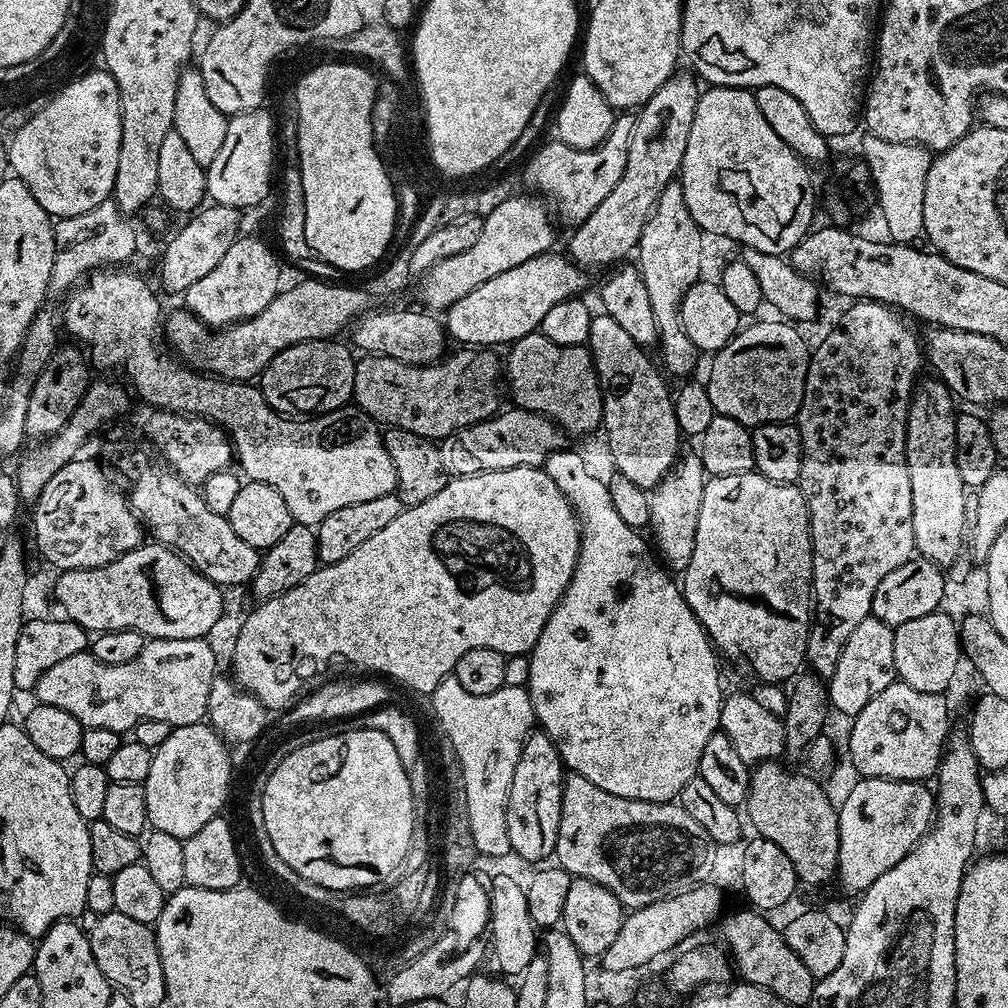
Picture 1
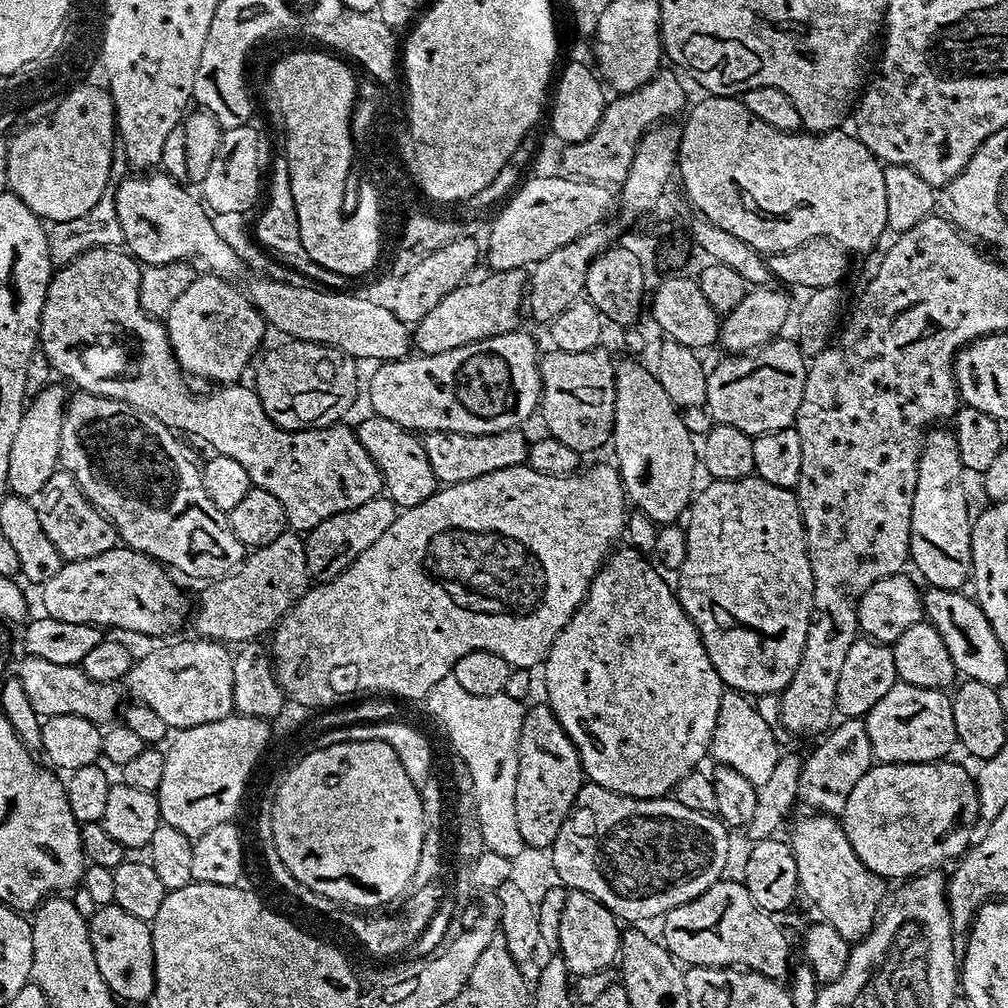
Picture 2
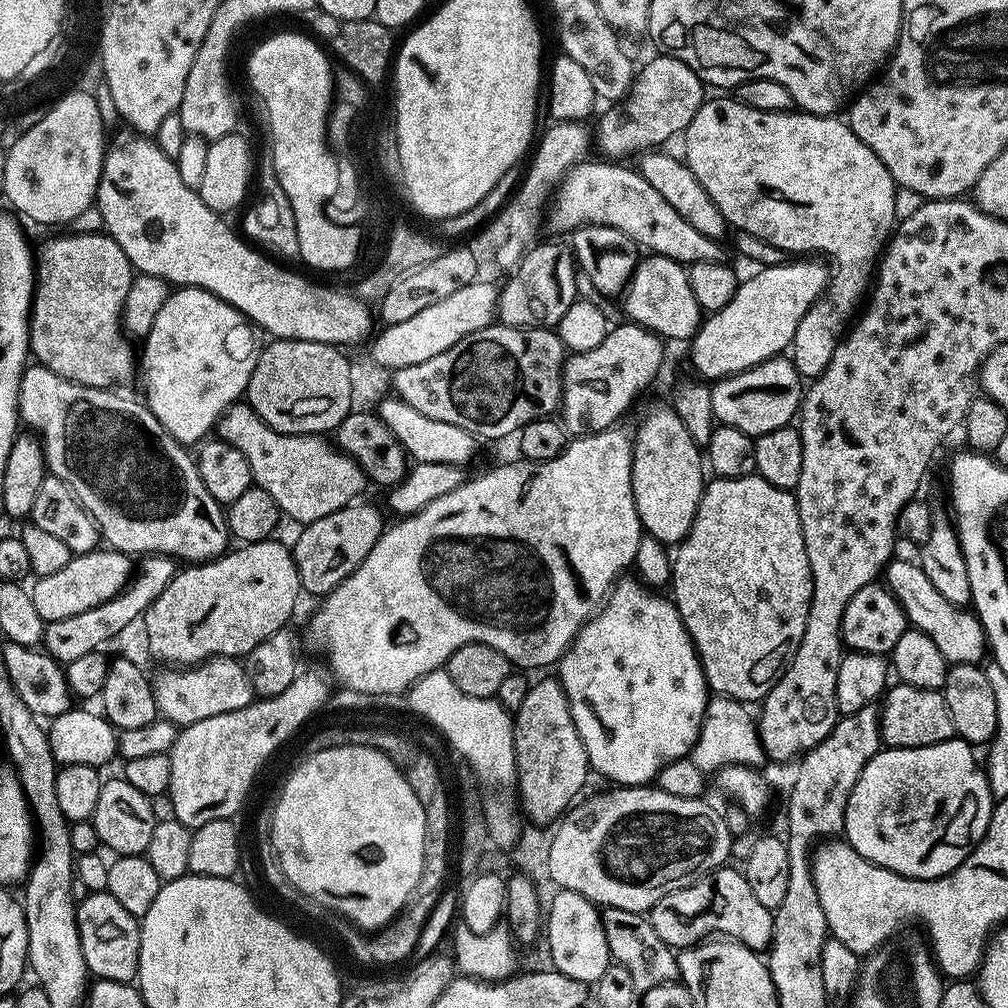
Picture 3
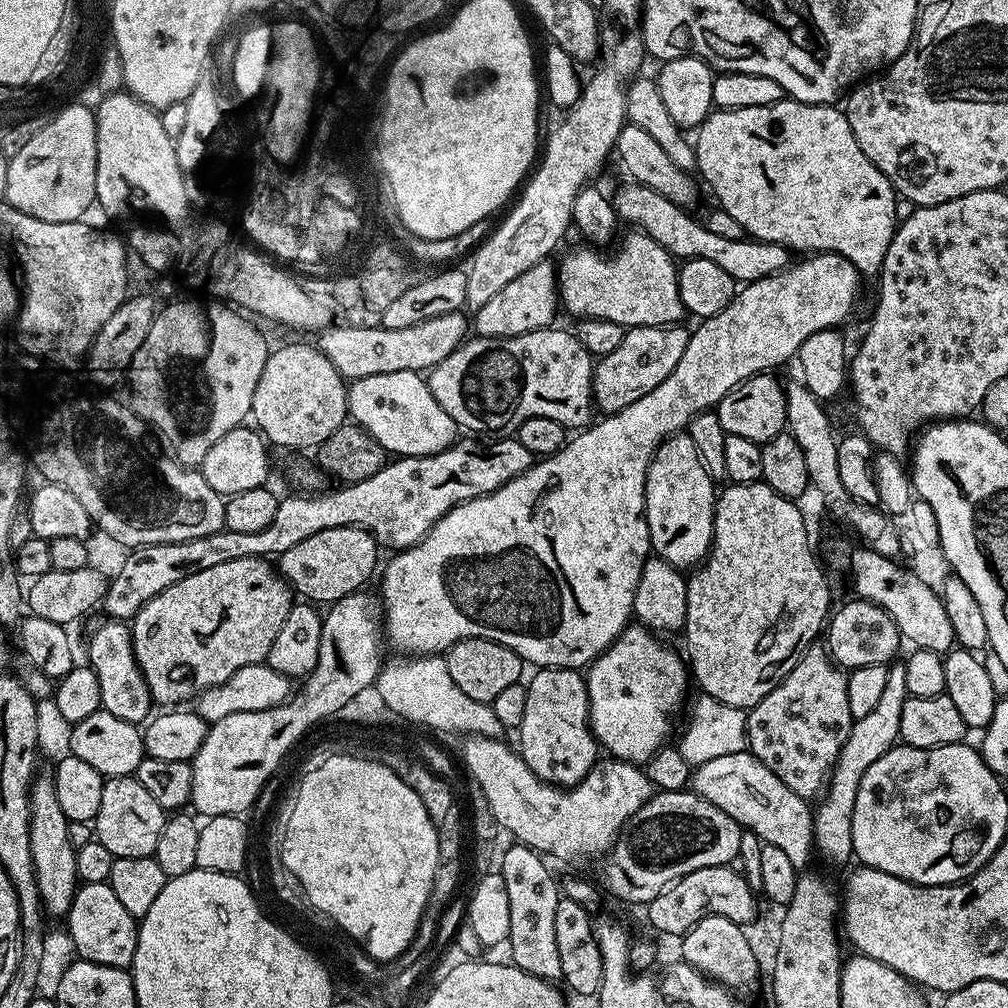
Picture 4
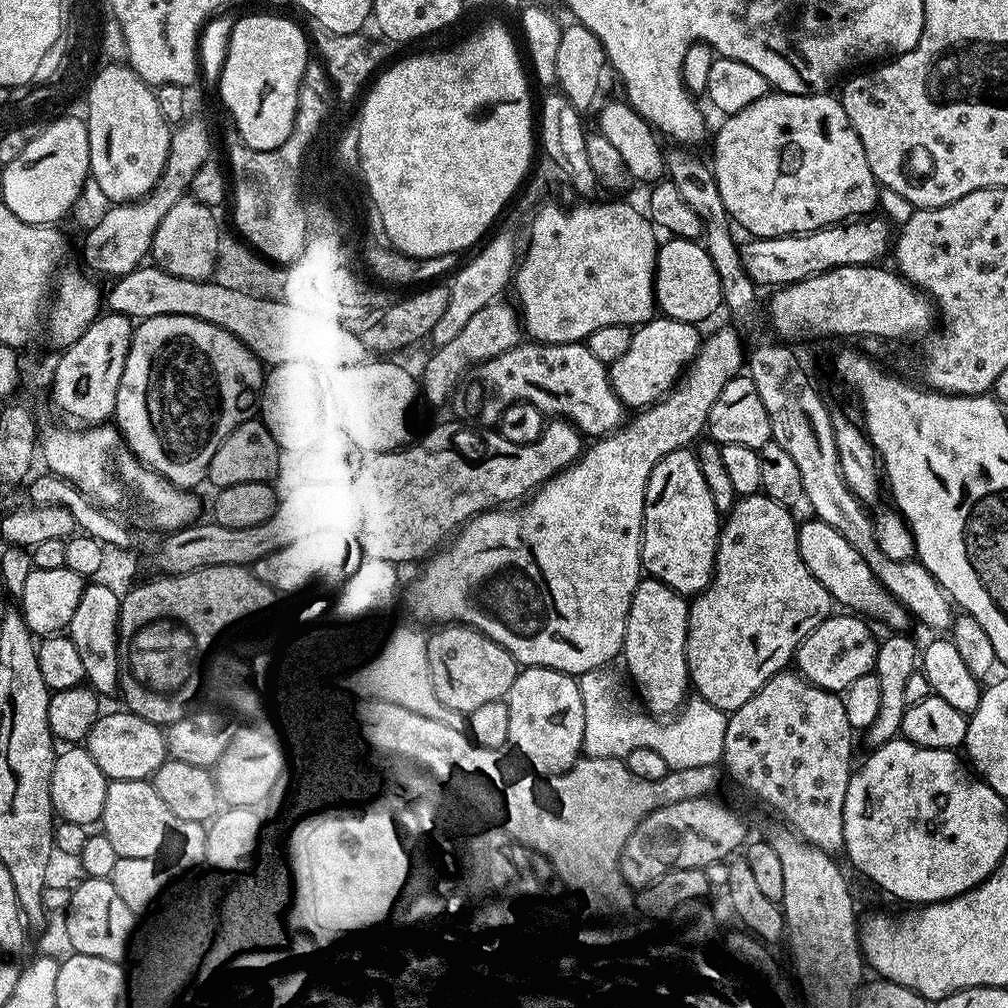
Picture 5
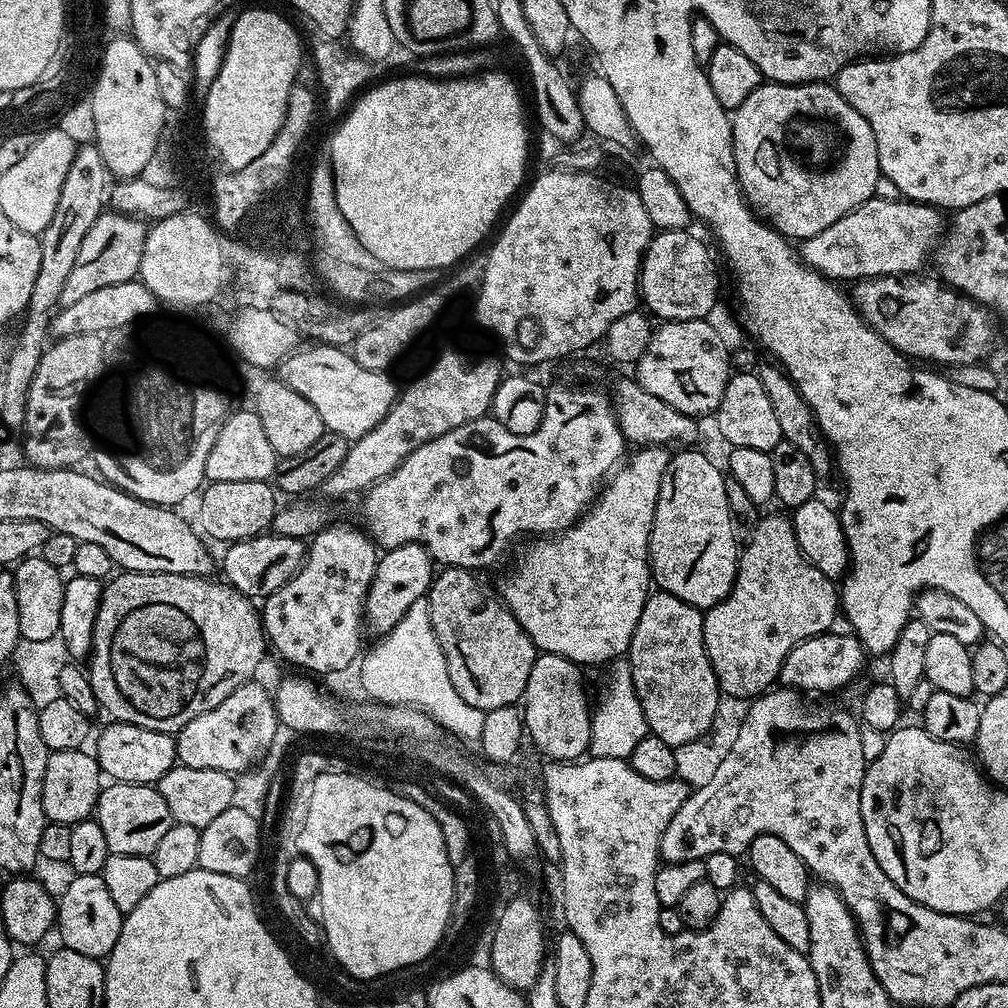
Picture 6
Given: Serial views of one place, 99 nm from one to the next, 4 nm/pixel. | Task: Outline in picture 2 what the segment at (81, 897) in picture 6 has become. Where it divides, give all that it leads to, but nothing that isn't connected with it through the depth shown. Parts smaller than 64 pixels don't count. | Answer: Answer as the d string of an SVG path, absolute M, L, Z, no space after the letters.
M115 902L101 904L93 916L87 917L88 937L94 952L94 962L98 964L98 974L117 1001L133 1000L140 1004L152 995L154 978L154 952L152 950L152 930L149 921L126 914Z

